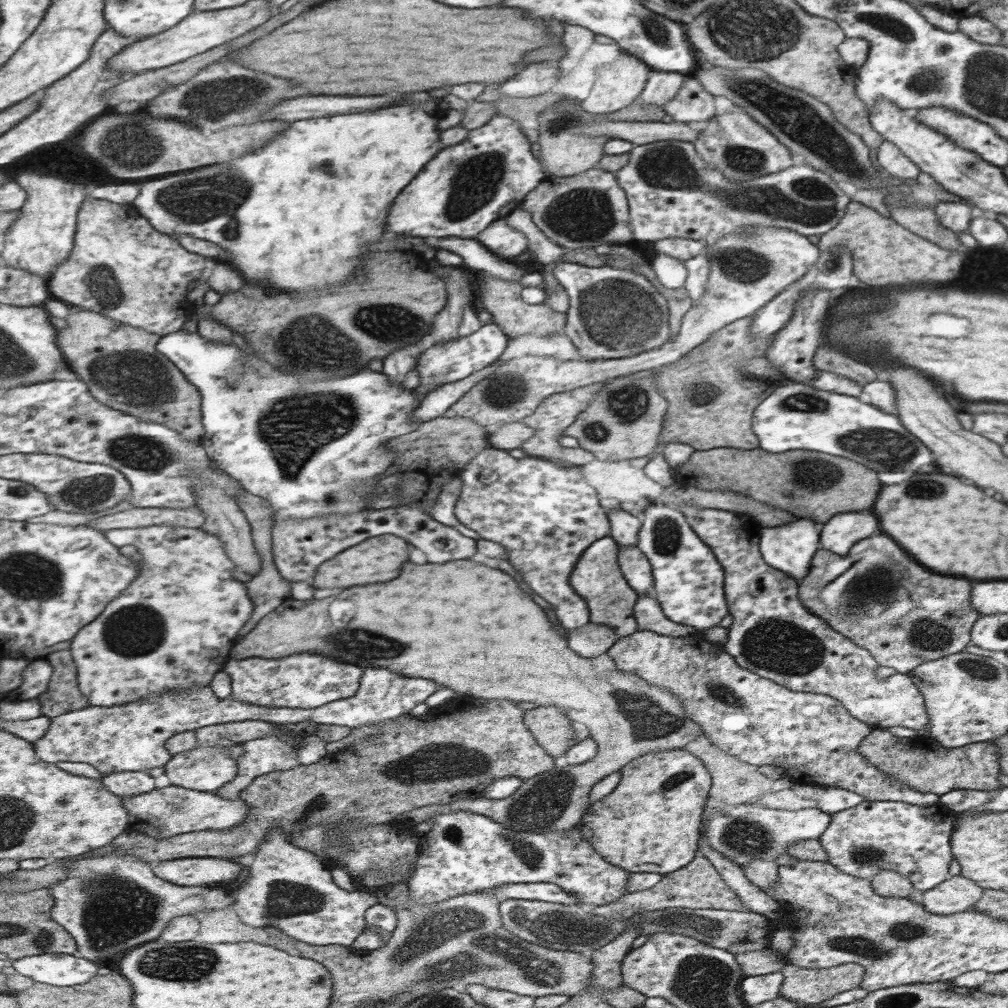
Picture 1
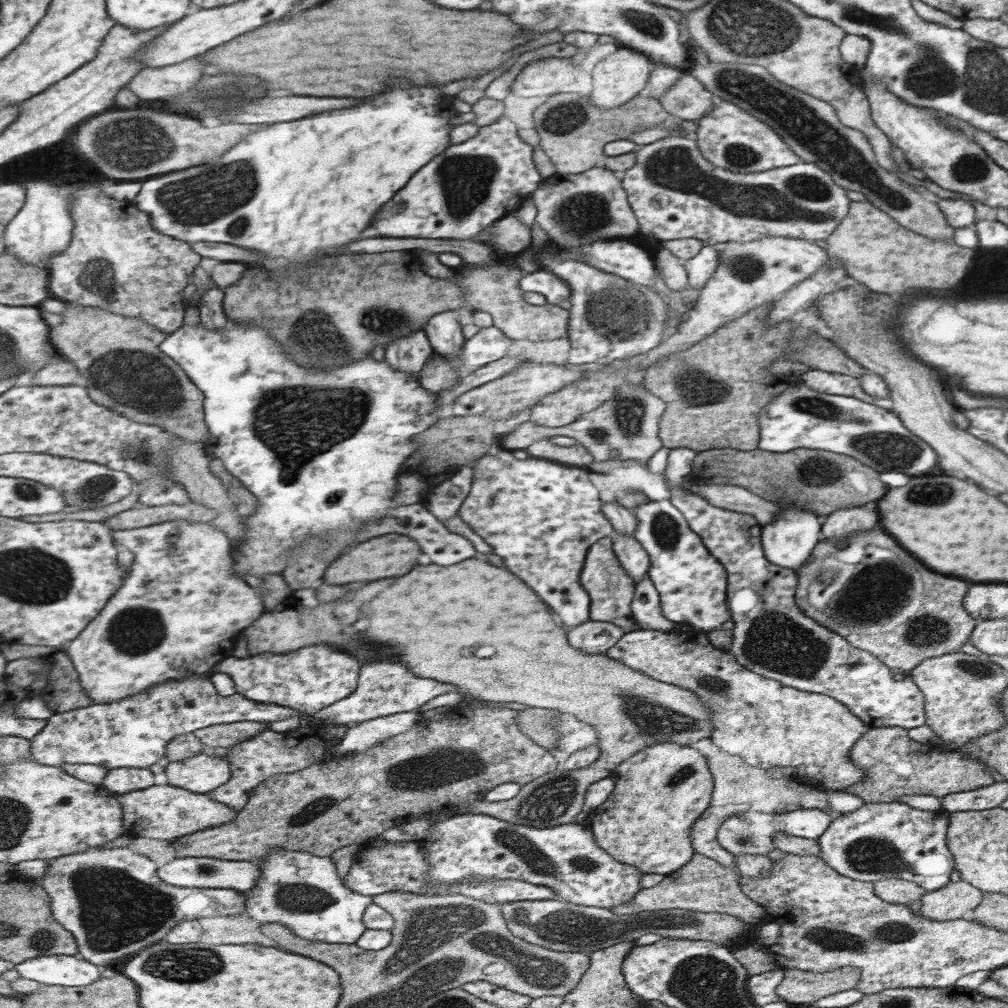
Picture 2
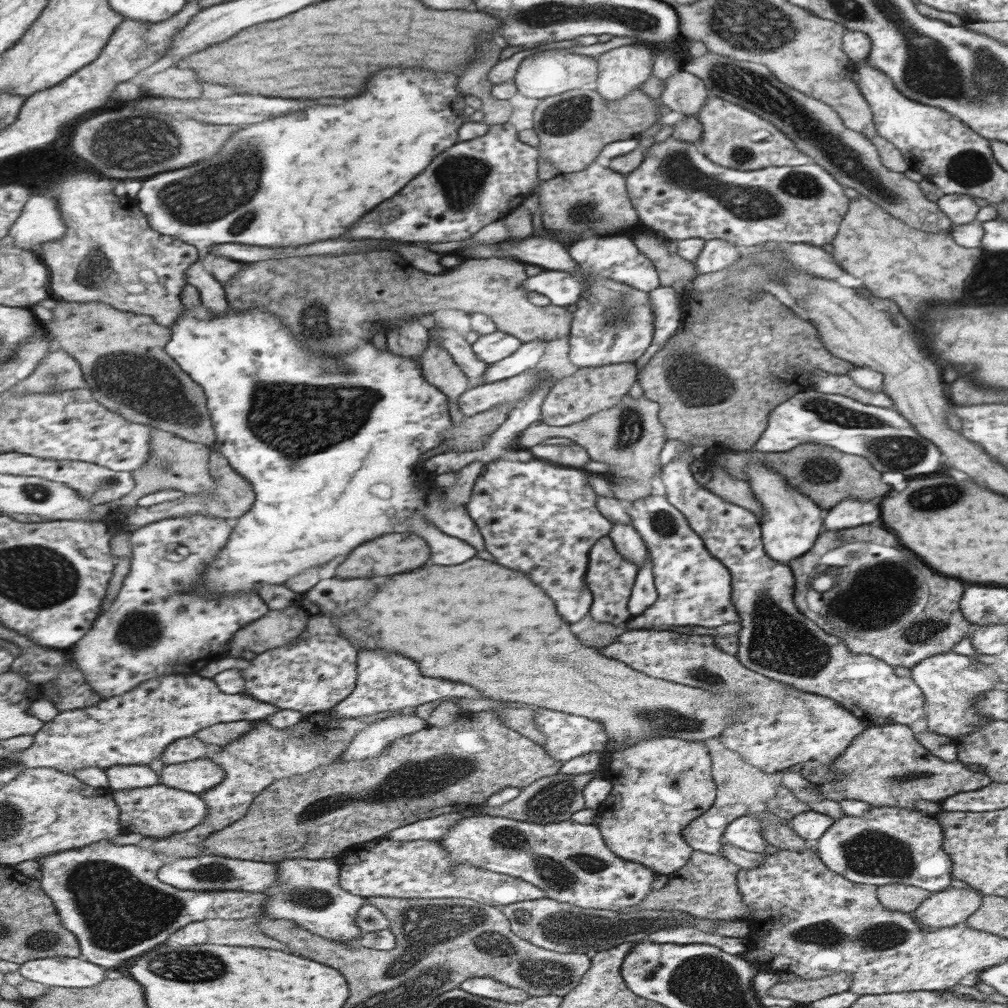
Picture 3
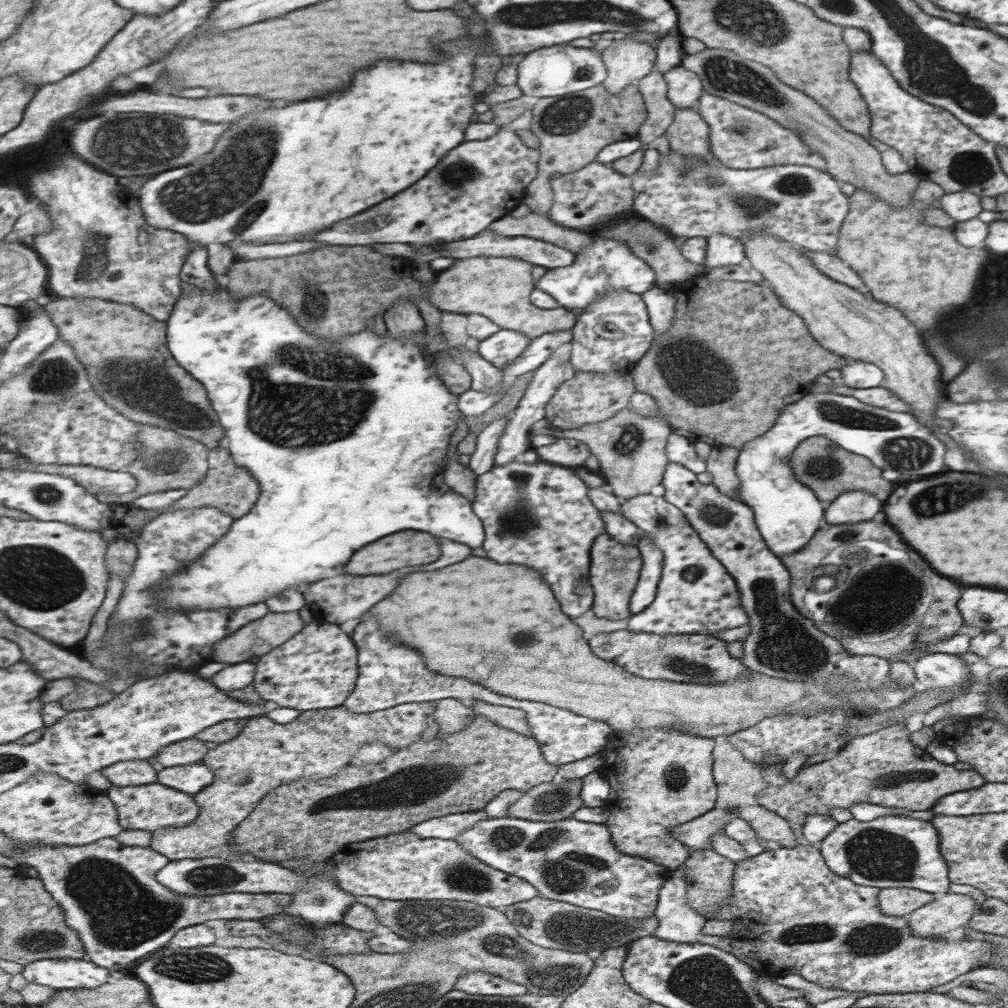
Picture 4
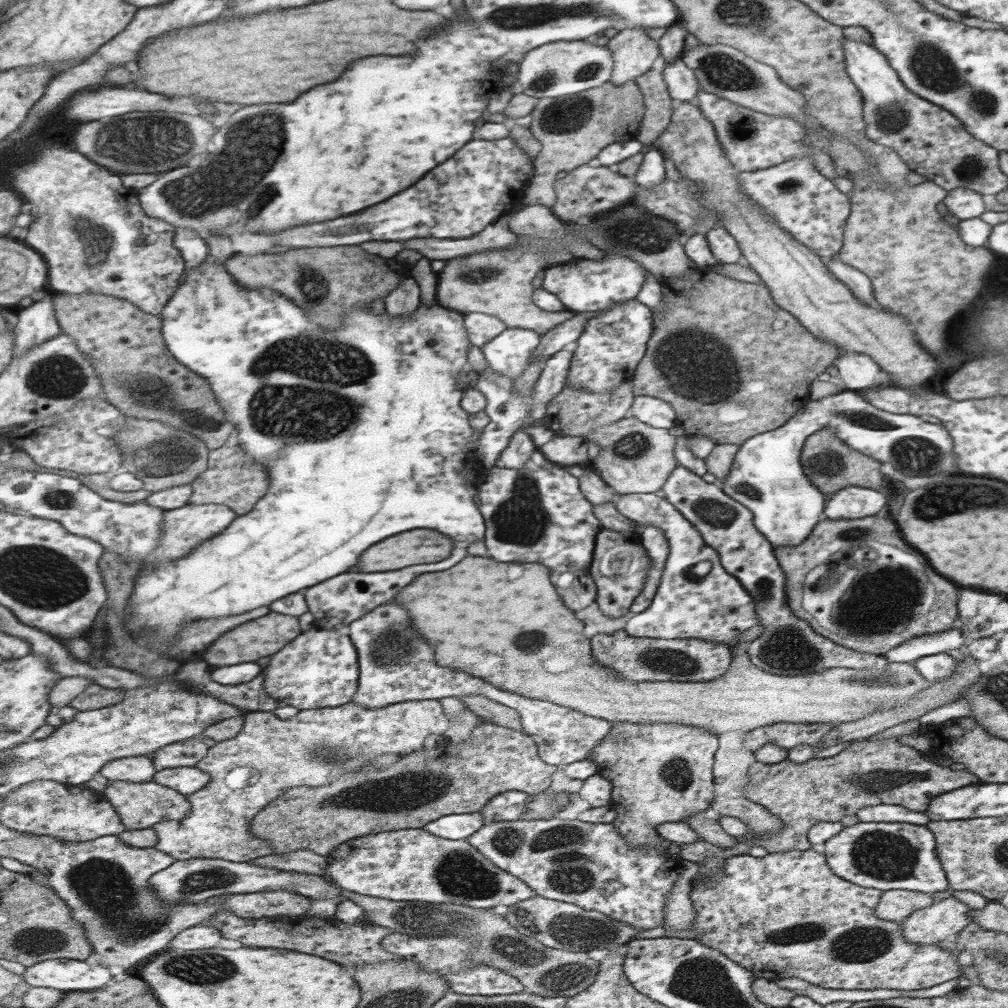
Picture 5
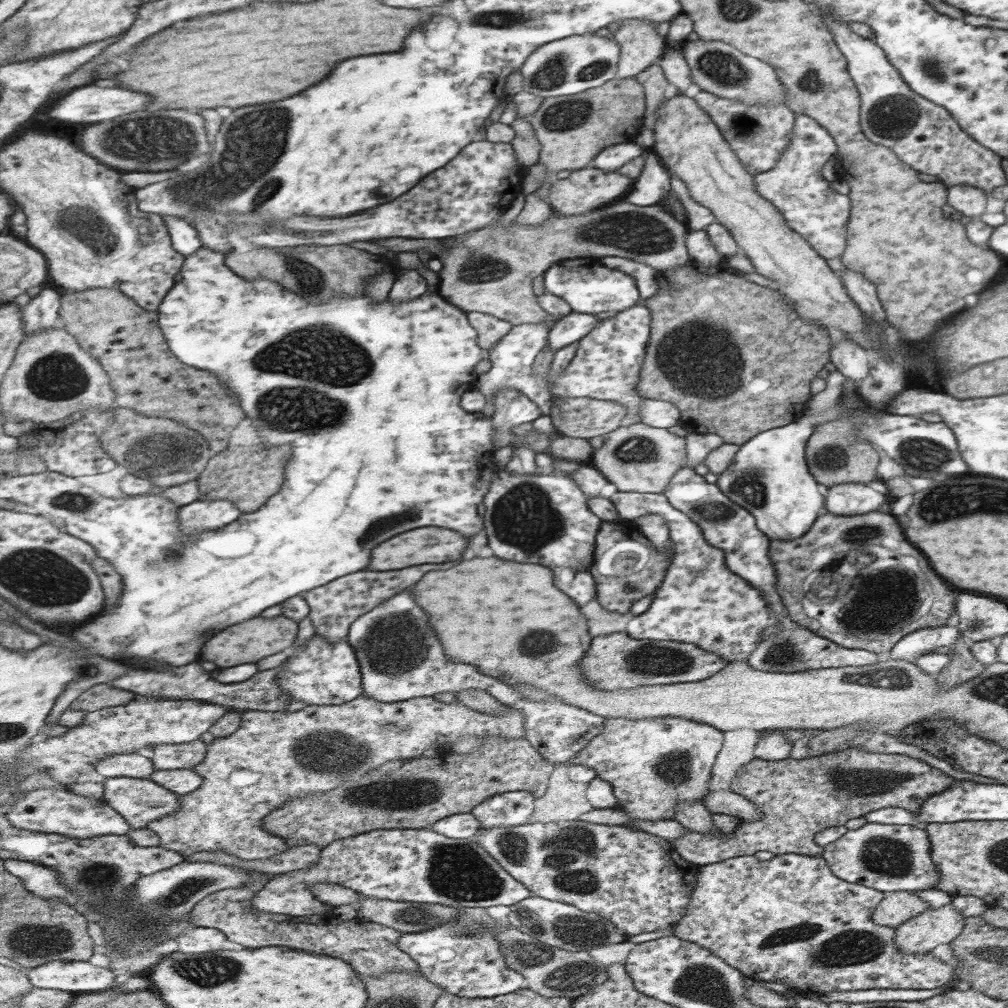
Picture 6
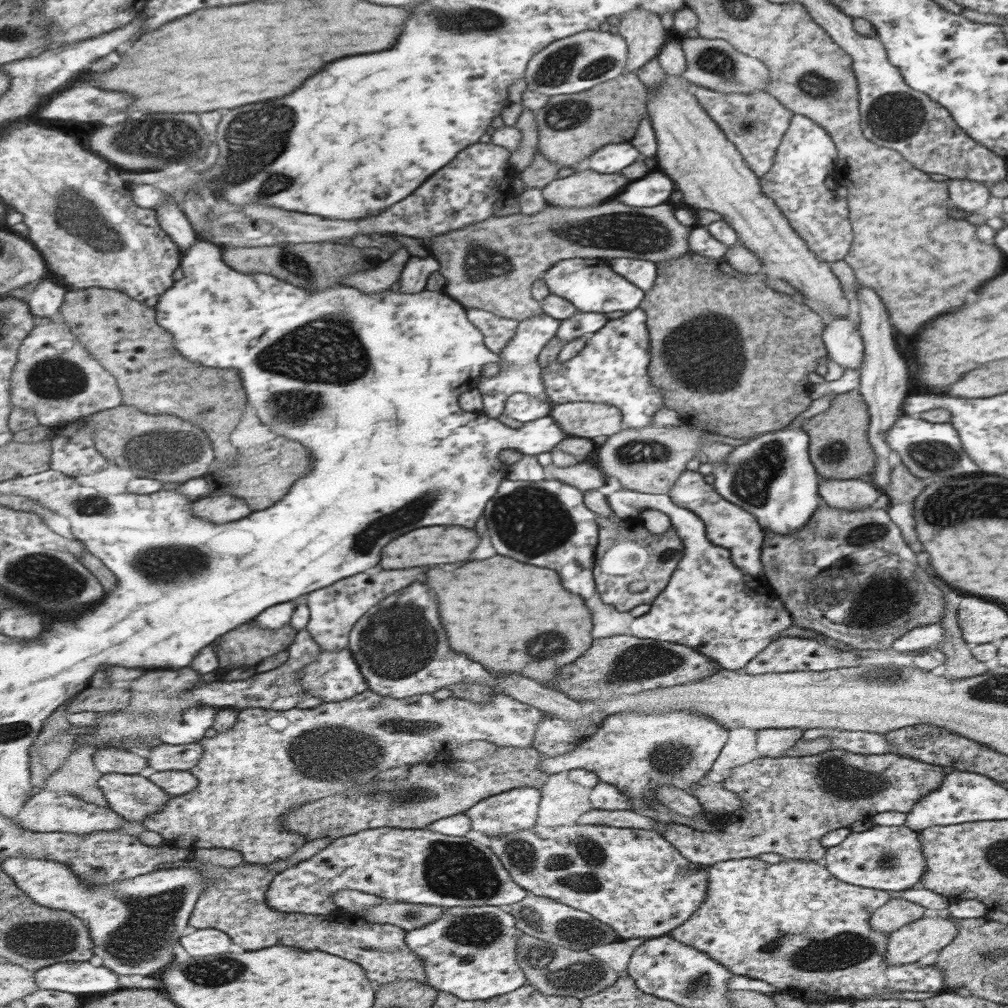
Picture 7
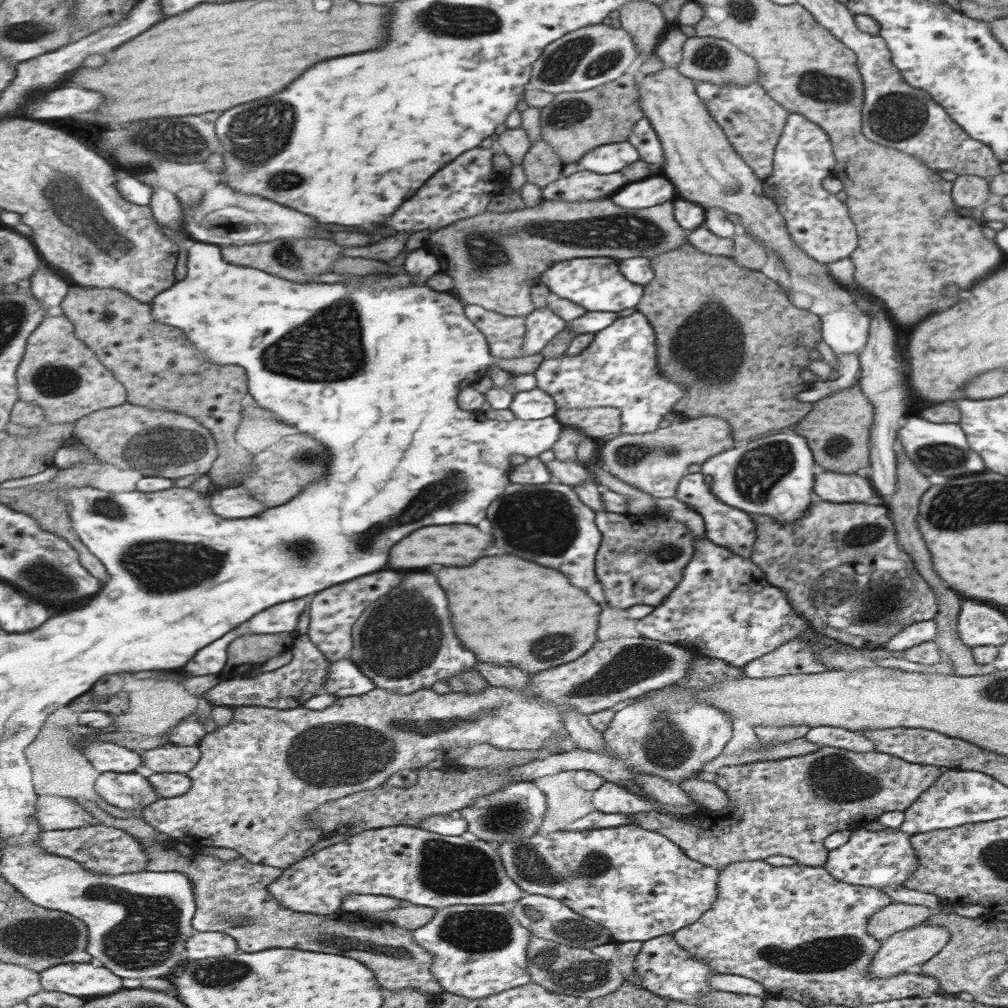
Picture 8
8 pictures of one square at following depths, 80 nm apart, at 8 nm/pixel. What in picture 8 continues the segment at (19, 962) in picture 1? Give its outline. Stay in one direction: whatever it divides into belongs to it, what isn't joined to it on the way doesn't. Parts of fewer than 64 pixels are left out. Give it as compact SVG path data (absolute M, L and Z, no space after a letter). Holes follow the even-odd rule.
M89 962L58 964L40 975L44 990L78 997L102 997L115 994L123 988L123 978L119 978L105 966L93 966Z

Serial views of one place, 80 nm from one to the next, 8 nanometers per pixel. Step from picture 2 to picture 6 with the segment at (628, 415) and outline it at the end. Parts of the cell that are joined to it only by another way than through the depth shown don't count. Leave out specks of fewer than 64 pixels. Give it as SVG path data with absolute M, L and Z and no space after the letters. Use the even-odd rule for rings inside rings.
M639 421L625 427L617 427L615 430L603 434L602 437L603 444L596 449L593 459L595 468L609 482L615 484L619 492L662 493L669 484L671 477L685 465L685 437L675 436L675 434L667 432L667 429L647 426Z

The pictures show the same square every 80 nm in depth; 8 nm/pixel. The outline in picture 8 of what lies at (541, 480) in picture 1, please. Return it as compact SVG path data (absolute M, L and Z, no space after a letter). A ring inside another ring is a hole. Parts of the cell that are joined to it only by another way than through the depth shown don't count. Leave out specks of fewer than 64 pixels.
M558 481L539 486L512 482L491 506L488 516L493 522L497 548L557 568L583 590L595 582L593 558L596 558L595 550L601 544L602 535L593 524L593 510L578 498L573 486Z

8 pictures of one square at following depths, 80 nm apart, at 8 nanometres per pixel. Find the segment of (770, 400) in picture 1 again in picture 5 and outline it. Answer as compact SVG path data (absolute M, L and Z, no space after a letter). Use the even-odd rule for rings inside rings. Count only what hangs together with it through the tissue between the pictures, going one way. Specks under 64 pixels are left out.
M842 390L833 395L810 400L803 411L790 417L787 424L763 434L755 434L738 444L733 468L720 485L735 502L751 511L752 523L770 542L780 547L798 545L825 518L823 494L806 476L801 475L801 448L810 436L821 429L833 427L836 435L851 449L869 455L879 462L888 462L905 476L931 476L941 472L958 472L953 463L953 442L943 425L929 423L925 418L909 414L890 414L878 410L854 391Z

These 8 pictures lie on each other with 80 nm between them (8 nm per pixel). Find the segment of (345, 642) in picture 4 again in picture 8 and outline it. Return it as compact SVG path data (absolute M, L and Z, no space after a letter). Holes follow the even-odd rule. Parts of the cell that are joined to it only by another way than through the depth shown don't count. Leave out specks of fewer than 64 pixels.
M344 658L335 662L330 661L324 688L328 694L345 698L370 693L377 689L377 684L363 674L358 663Z

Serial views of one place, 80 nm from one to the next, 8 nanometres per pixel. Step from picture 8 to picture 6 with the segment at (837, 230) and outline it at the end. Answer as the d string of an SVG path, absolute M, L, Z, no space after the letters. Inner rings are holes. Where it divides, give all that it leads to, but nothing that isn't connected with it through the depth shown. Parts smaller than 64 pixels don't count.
M799 114L795 118L795 126L790 140L790 148L779 158L776 165L769 170L754 174L754 186L762 198L772 203L774 207L786 219L788 226L793 229L801 238L806 239L810 246L824 259L832 259L841 256L845 244L845 224L847 224L847 216L849 214L849 200L843 194L837 194L829 188L829 182L823 174L822 167L827 163L827 156L831 156L835 152L835 143L833 136L829 134L825 128L819 126L815 119L809 118L807 115Z

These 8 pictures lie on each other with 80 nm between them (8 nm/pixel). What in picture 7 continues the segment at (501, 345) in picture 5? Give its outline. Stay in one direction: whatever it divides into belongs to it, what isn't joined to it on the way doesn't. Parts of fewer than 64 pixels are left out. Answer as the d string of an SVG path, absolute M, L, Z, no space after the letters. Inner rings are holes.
M543 312L539 316L521 321L517 334L508 342L507 348L499 354L502 362L499 362L499 372L495 377L481 378L475 386L481 390L484 396L484 412L491 418L497 418L505 411L506 402L511 395L527 393L535 395L544 401L550 402L545 392L545 383L542 377L542 366L538 358L541 351L556 337L556 332L561 326L562 320L553 318Z

